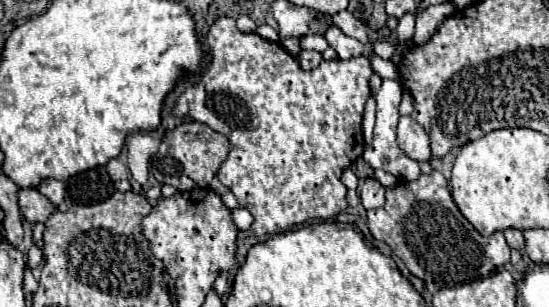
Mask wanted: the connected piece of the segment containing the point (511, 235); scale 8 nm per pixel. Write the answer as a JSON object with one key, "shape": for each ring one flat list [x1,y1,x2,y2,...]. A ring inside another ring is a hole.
{"shape":[[504,230,504,236,510,248,516,248,516,250,524,248,524,236,520,230]]}

